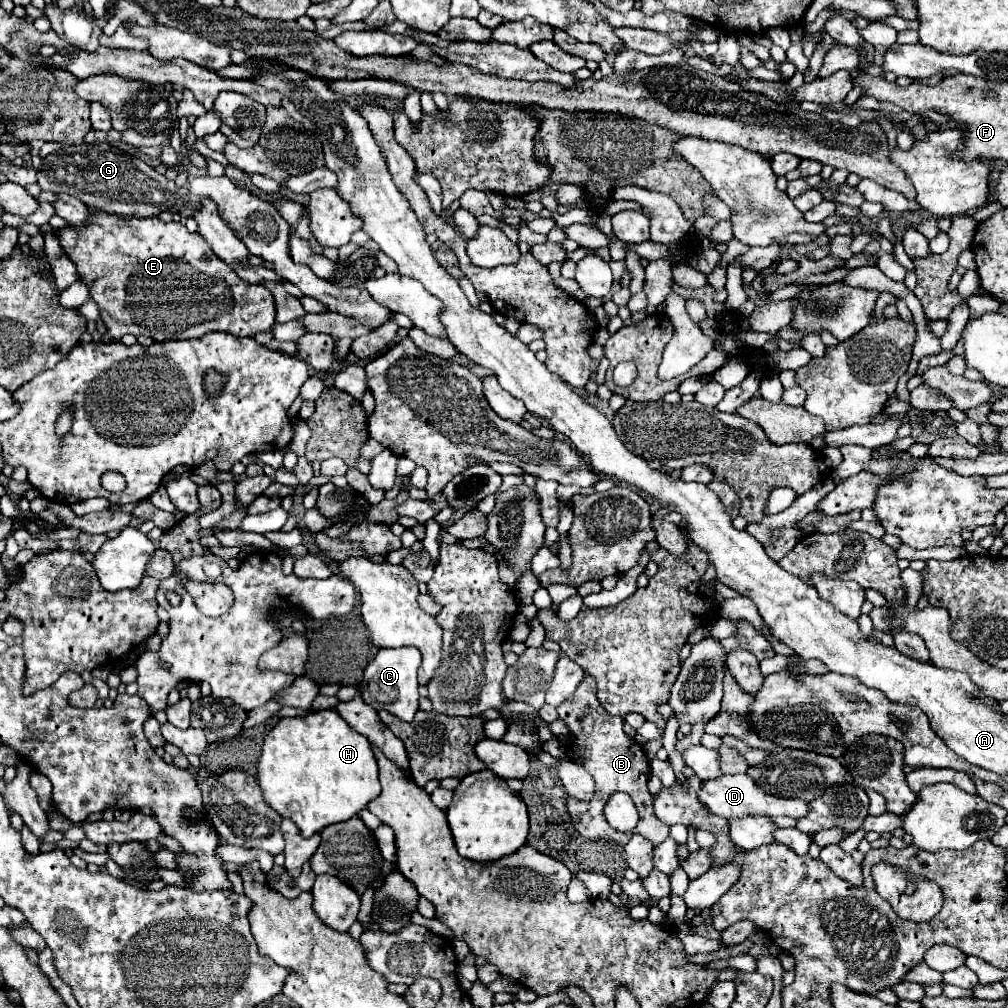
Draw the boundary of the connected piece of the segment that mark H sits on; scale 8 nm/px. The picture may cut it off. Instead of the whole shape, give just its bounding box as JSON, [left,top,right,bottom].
[258,711,380,837]

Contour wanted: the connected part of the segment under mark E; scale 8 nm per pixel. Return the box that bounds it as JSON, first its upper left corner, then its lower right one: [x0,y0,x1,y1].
[60,209,276,341]

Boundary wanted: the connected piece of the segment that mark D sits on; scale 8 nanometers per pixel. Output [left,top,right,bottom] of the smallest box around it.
[698,775,808,819]

